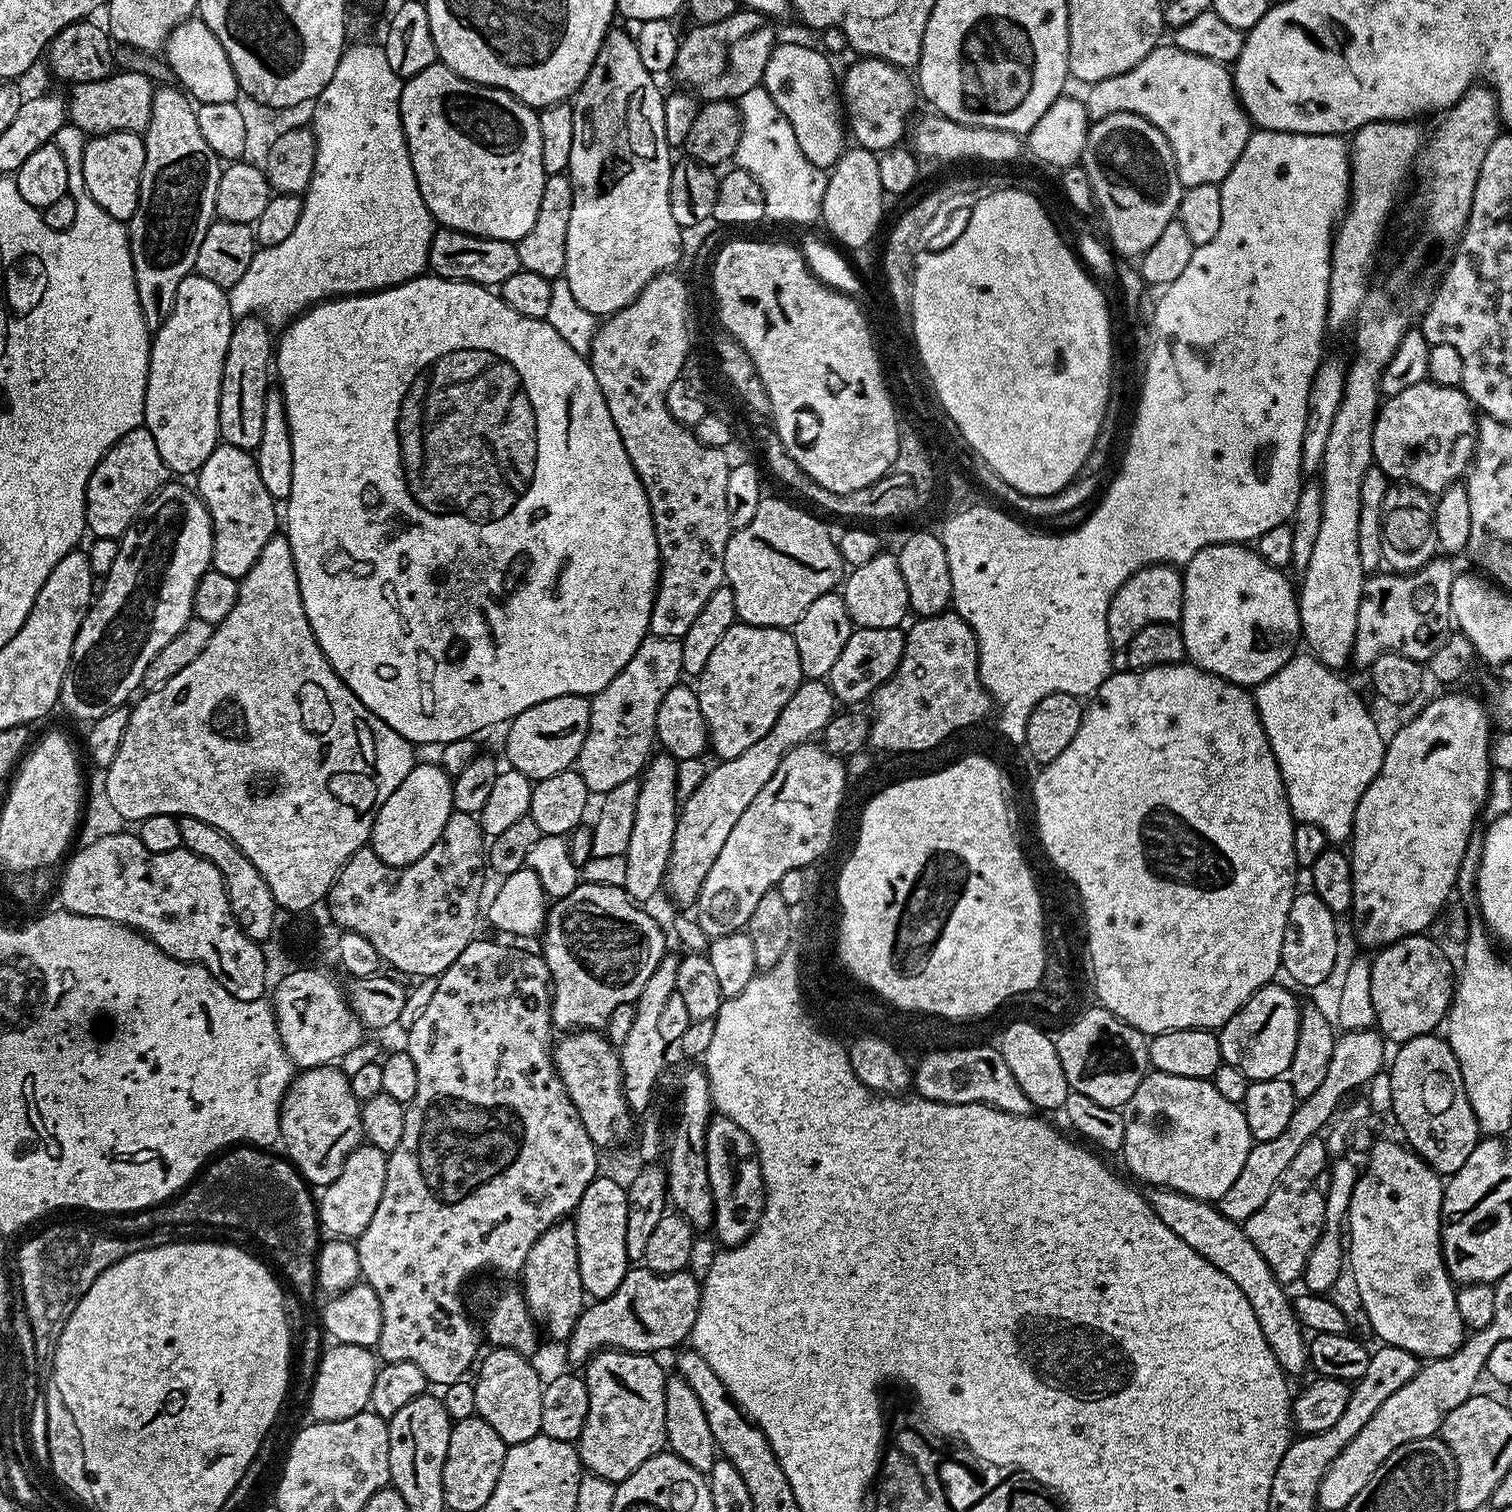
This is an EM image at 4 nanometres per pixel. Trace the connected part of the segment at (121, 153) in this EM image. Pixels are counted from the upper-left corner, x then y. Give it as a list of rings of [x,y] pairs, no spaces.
[[[105,132],[91,137],[80,160],[80,176],[84,179],[83,191],[106,214],[118,221],[127,222],[138,210],[140,179],[146,162],[144,138],[139,132]]]

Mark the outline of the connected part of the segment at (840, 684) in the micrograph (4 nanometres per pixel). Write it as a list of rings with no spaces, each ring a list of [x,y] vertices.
[[[856,628],[846,642],[834,670],[826,677],[826,683],[844,706],[856,706],[859,700],[867,701],[873,692],[895,674],[904,653],[905,633],[900,628]]]

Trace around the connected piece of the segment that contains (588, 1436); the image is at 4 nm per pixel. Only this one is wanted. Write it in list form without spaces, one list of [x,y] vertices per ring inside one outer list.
[[[601,1350],[587,1361],[583,1369],[588,1391],[588,1413],[578,1441],[581,1465],[591,1475],[619,1482],[630,1478],[642,1462],[665,1451],[666,1373],[657,1357],[642,1352]]]

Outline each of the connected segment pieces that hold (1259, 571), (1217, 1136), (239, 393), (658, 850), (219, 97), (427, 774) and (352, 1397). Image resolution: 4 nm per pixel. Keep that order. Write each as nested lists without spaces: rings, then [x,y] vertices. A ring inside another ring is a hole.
[[[1211,544],[1190,562],[1183,565],[1184,612],[1180,615],[1178,627],[1184,636],[1187,659],[1197,668],[1212,672],[1232,684],[1255,686],[1266,682],[1270,674],[1278,674],[1282,666],[1297,651],[1296,640],[1301,639],[1300,605],[1298,592],[1284,577],[1281,569],[1266,563],[1255,547],[1242,544]]]
[[[1149,1071],[1144,1081],[1134,1090],[1130,1102],[1123,1109],[1124,1146],[1122,1157],[1128,1168],[1140,1180],[1152,1188],[1169,1188],[1185,1192],[1195,1200],[1218,1202],[1226,1190],[1238,1178],[1246,1154],[1250,1154],[1253,1138],[1246,1126],[1244,1109],[1234,1102],[1226,1102],[1218,1090],[1214,1090],[1211,1079],[1182,1078],[1165,1072]]]
[[[253,314],[250,316],[241,316],[232,325],[232,333],[230,334],[230,346],[226,350],[226,358],[224,359],[224,369],[222,370],[222,382],[220,383],[220,409],[218,410],[218,418],[220,419],[220,440],[230,446],[238,446],[239,448],[246,448],[249,450],[255,450],[258,446],[258,442],[262,442],[262,418],[264,417],[264,411],[266,410],[266,398],[270,391],[270,385],[268,385],[268,372],[270,376],[270,369],[274,364],[274,336],[268,333],[268,328],[263,324],[259,315]]]
[[[670,754],[653,755],[638,780],[634,824],[630,831],[629,845],[626,846],[623,855],[626,860],[626,880],[623,890],[631,900],[641,906],[647,905],[647,900],[654,899],[656,891],[658,893],[661,891],[666,866],[670,860],[678,815],[677,763],[678,761]]]
[[[199,18],[183,20],[168,36],[168,42],[162,49],[168,55],[168,64],[176,75],[175,83],[197,105],[210,102],[233,102],[237,99],[240,87],[234,74],[234,66],[230,66],[230,58],[226,58],[226,50],[222,50],[222,42]]]
[[[417,763],[406,774],[406,778],[386,798],[386,802],[378,810],[376,821],[372,827],[370,846],[382,862],[386,862],[395,868],[401,868],[407,864],[418,862],[434,842],[442,834],[446,822],[454,811],[452,807],[452,781],[439,763],[432,764]]]
[[[333,1343],[332,1348],[325,1347],[320,1357],[320,1364],[316,1367],[316,1380],[310,1385],[312,1392],[312,1412],[317,1421],[345,1420],[354,1414],[365,1411],[371,1405],[374,1378],[378,1367],[378,1356],[371,1348],[350,1346],[349,1344]]]

